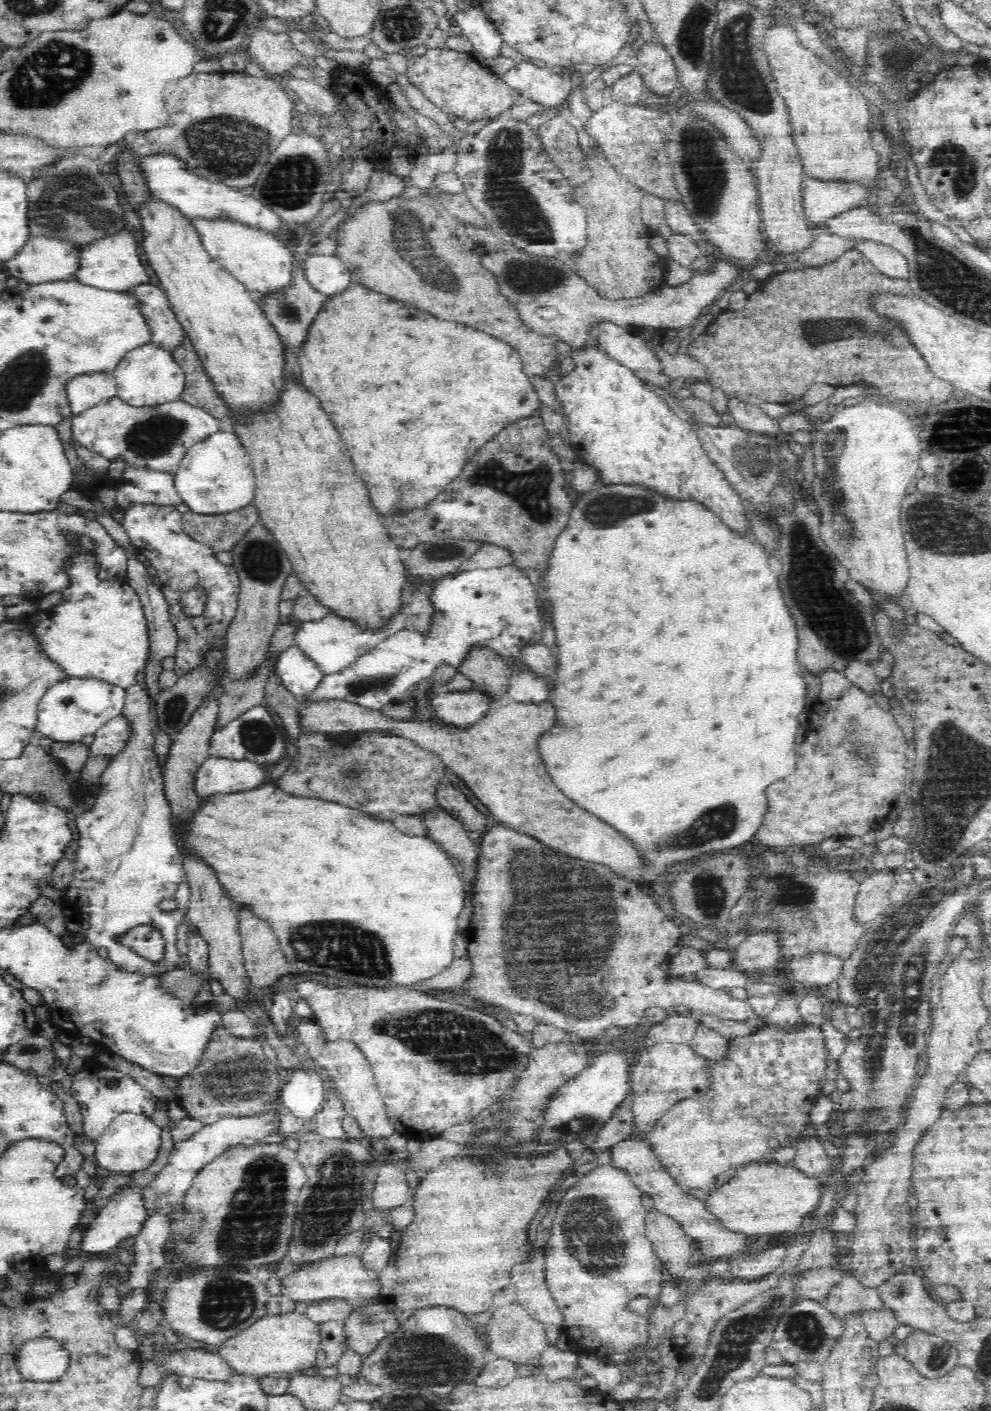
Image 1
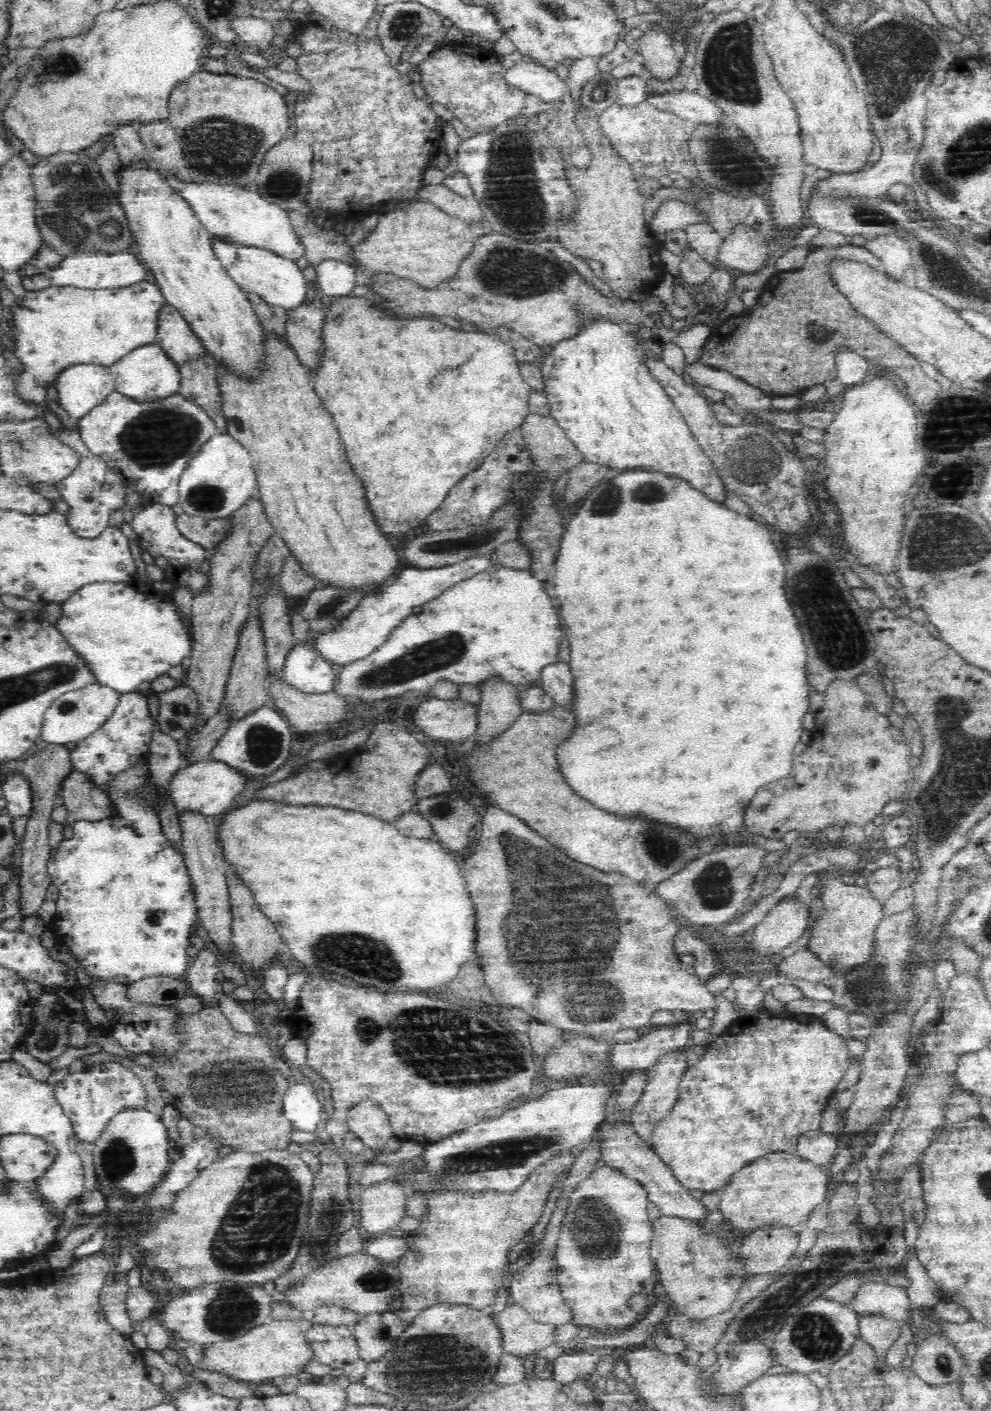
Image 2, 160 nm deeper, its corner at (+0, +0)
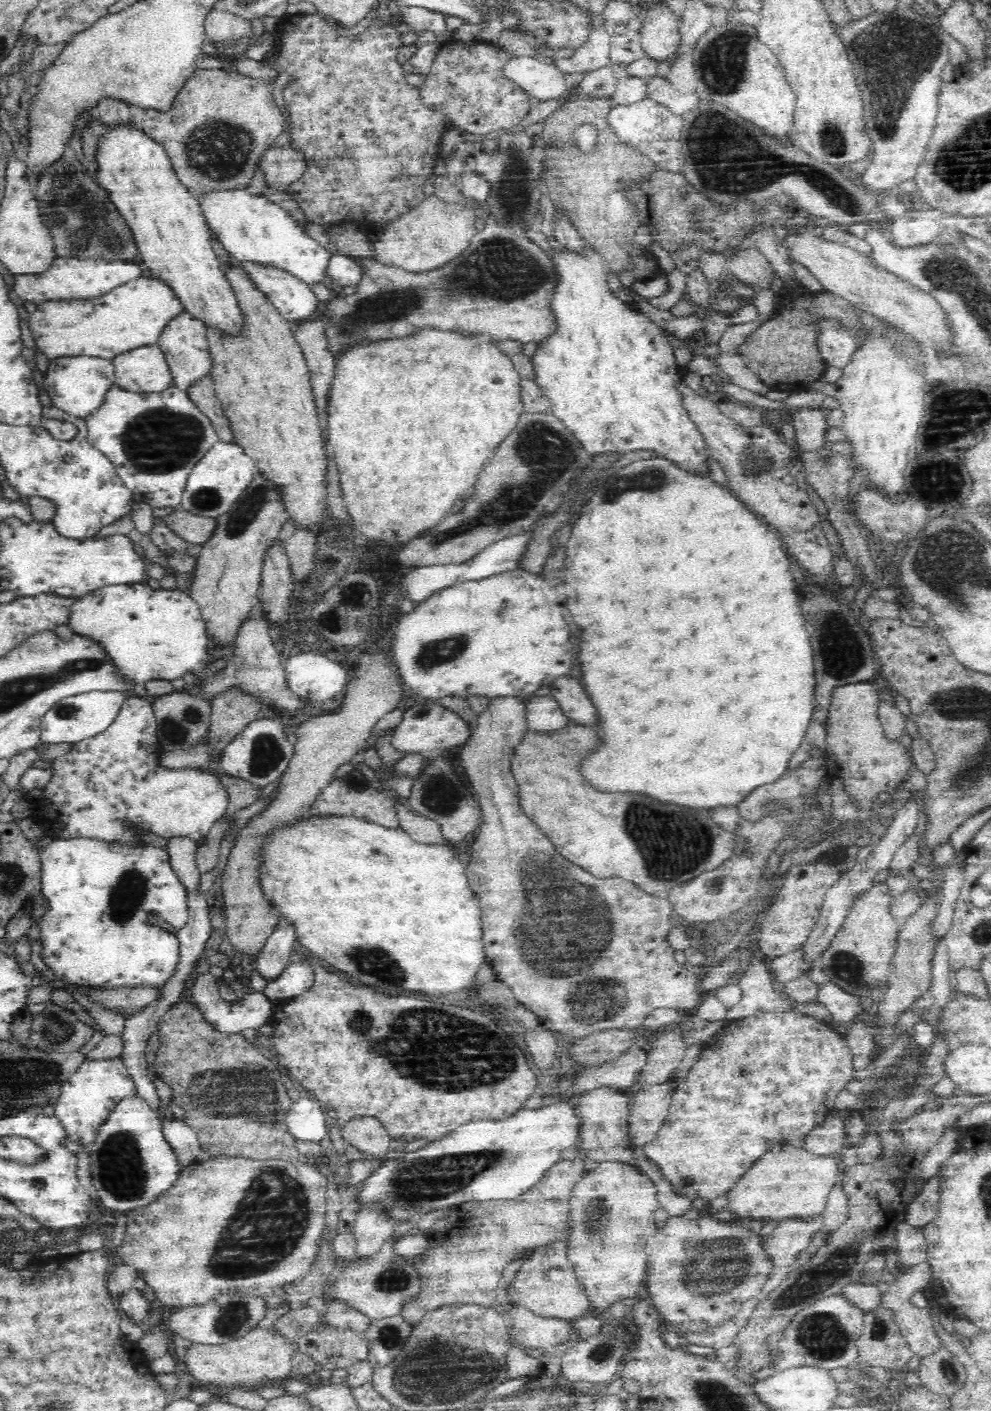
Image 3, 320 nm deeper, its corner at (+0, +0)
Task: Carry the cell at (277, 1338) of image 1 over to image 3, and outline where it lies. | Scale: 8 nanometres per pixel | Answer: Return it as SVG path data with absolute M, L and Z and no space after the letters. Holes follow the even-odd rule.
M256 1327L240 1339L226 1341L224 1344L192 1343L186 1350L185 1364L192 1377L204 1382L214 1382L222 1386L247 1386L260 1388L267 1381L284 1379L291 1375L292 1356L298 1352L295 1339L271 1329Z

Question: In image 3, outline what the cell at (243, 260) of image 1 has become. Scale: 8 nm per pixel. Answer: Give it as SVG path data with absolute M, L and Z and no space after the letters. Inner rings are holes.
M234 261L235 266L239 264L239 268L241 268L245 274L248 274L250 283L256 287L258 292L263 292L267 302L272 304L275 310L279 312L279 315L286 321L290 321L291 323L300 323L315 314L314 312L318 305L316 295L314 295L310 289L310 285L303 282L300 278L297 278L294 273L290 273L286 271L286 269L274 267L274 265L260 263L260 261Z

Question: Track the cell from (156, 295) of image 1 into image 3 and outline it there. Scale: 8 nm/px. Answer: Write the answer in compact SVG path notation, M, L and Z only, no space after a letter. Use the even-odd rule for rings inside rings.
M180 311L168 322L164 332L160 335L158 346L164 351L174 384L182 390L186 390L190 383L198 380L198 377L205 375L211 369L211 354L209 351L209 340L207 327L199 320L192 318L186 311Z

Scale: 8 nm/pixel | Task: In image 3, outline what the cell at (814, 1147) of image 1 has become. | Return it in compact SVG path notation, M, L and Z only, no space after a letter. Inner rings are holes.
M828 1114L804 1139L804 1148L814 1156L830 1156L848 1144L847 1115Z

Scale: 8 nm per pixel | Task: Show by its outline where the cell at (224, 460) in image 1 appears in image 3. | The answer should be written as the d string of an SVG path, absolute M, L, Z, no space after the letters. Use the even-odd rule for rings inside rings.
M218 439L192 468L178 509L216 519L229 512L230 508L244 496L245 491L254 481L256 472L254 461L241 446L238 446L233 440L221 441Z

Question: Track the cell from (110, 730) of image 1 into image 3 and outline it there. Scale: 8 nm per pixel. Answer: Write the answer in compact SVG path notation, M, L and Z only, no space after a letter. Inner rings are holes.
M130 696L123 700L117 717L104 732L74 743L65 756L52 760L52 778L43 789L42 796L32 805L33 814L30 818L41 824L58 821L66 823L64 830L58 834L62 839L100 837L104 840L144 845L136 835L136 830L142 828L161 837L186 836L202 842L211 824L224 815L229 806L228 787L222 783L221 771L214 765L202 769L162 768L162 749L157 739L157 727L151 697Z

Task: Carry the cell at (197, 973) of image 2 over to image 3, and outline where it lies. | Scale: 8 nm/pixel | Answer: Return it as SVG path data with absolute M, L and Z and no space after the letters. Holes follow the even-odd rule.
M209 972L206 974L200 974L194 984L192 984L192 1000L198 1005L203 1016L209 1024L212 1024L215 1029L220 1029L222 1032L240 1032L244 1029L255 1029L258 1030L262 1026L271 1025L275 1016L275 1006L272 1001L264 995L262 992L252 992L251 994L245 995L244 999L235 1001L234 999L227 999L220 992L220 982L216 976L212 976ZM235 1002L238 1003L239 1007L234 1009Z

